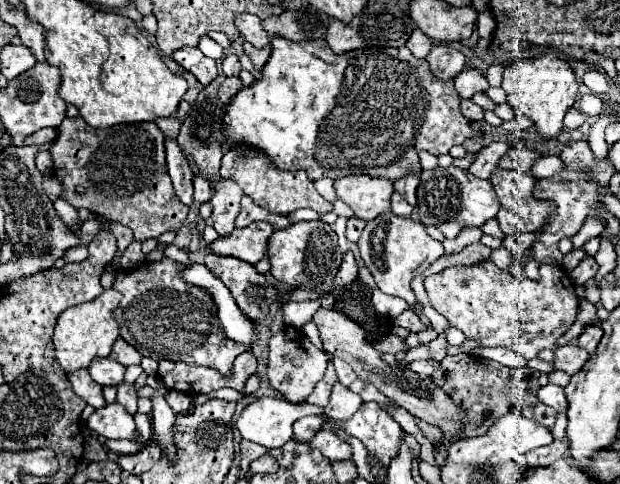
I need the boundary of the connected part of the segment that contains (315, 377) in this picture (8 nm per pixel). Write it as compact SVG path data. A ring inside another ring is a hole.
M285 327L269 339L269 357L267 357L267 379L269 385L283 395L289 403L305 403L311 395L315 383L323 377L327 367L327 353L317 349L301 329Z

